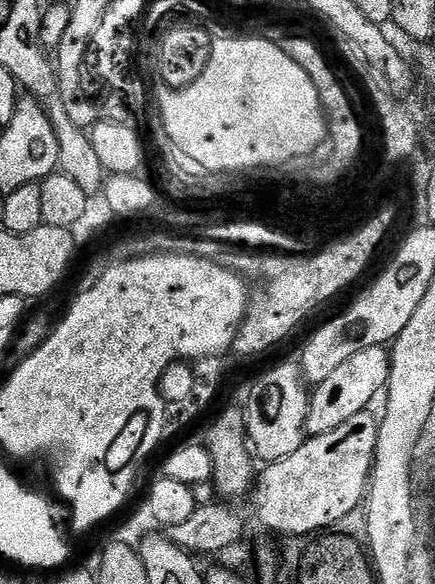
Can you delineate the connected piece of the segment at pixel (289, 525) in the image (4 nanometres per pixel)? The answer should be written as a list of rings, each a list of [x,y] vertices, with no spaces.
[[[364,414],[351,417],[339,429],[331,429],[331,433],[323,433],[306,438],[305,444],[291,457],[283,457],[279,461],[268,464],[265,472],[258,474],[251,492],[253,511],[257,519],[269,531],[278,531],[281,535],[309,535],[333,529],[340,519],[345,519],[357,506],[362,506],[370,488],[370,475],[373,472],[374,451],[376,449],[378,424],[365,423]]]

